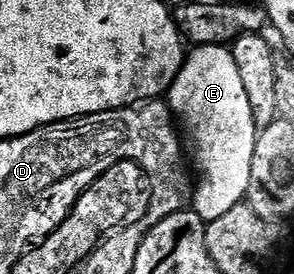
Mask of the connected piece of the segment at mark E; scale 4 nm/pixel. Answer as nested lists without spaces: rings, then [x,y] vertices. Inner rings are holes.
[[[195,46],[192,51],[184,57],[181,72],[177,72],[165,101],[176,123],[187,126],[191,133],[195,166],[199,169],[199,178],[197,174],[193,186],[193,209],[203,222],[209,223],[246,199],[257,131],[245,83],[237,73],[230,49]]]

